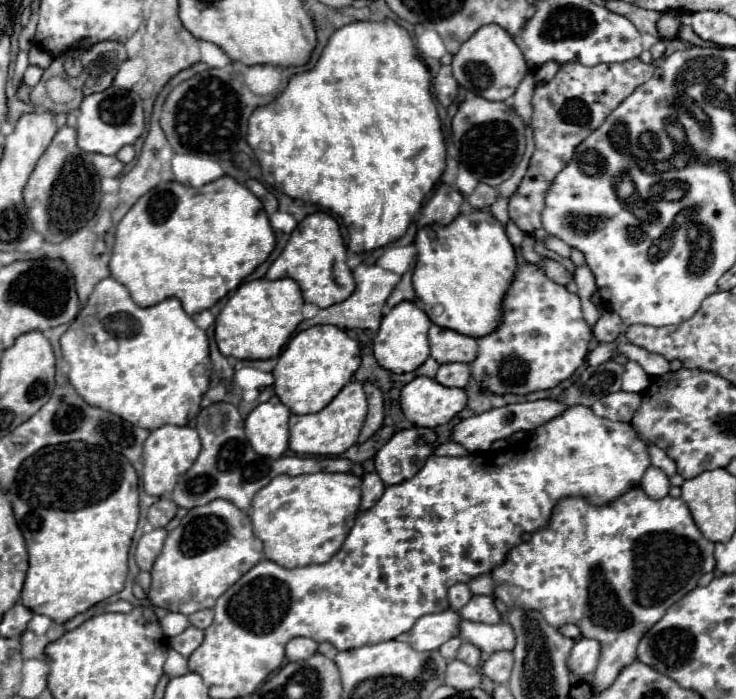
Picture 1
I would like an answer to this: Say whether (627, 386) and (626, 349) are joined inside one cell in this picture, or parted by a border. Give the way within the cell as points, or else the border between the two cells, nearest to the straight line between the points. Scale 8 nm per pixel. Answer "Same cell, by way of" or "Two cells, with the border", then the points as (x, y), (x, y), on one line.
Two cells, with the border (629, 361), (634, 361), (638, 364), (641, 364), (643, 366), (644, 372), (646, 372), (646, 374), (648, 374), (648, 376), (651, 377)

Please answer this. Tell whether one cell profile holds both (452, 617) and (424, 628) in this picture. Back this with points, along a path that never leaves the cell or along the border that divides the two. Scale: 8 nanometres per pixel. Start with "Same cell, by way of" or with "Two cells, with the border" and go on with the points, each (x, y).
Same cell, by way of (427, 623)

